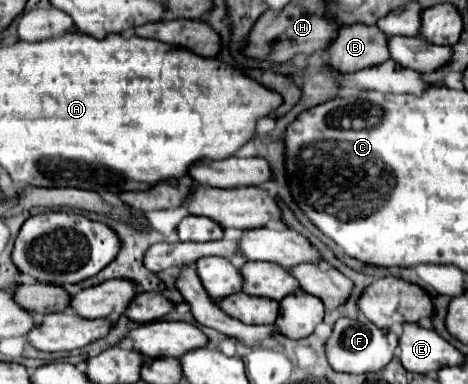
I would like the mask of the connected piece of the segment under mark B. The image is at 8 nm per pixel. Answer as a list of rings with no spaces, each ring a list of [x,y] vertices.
[[[375,25],[339,27],[335,39],[327,45],[327,63],[339,73],[351,73],[379,65],[389,59],[385,35]]]

